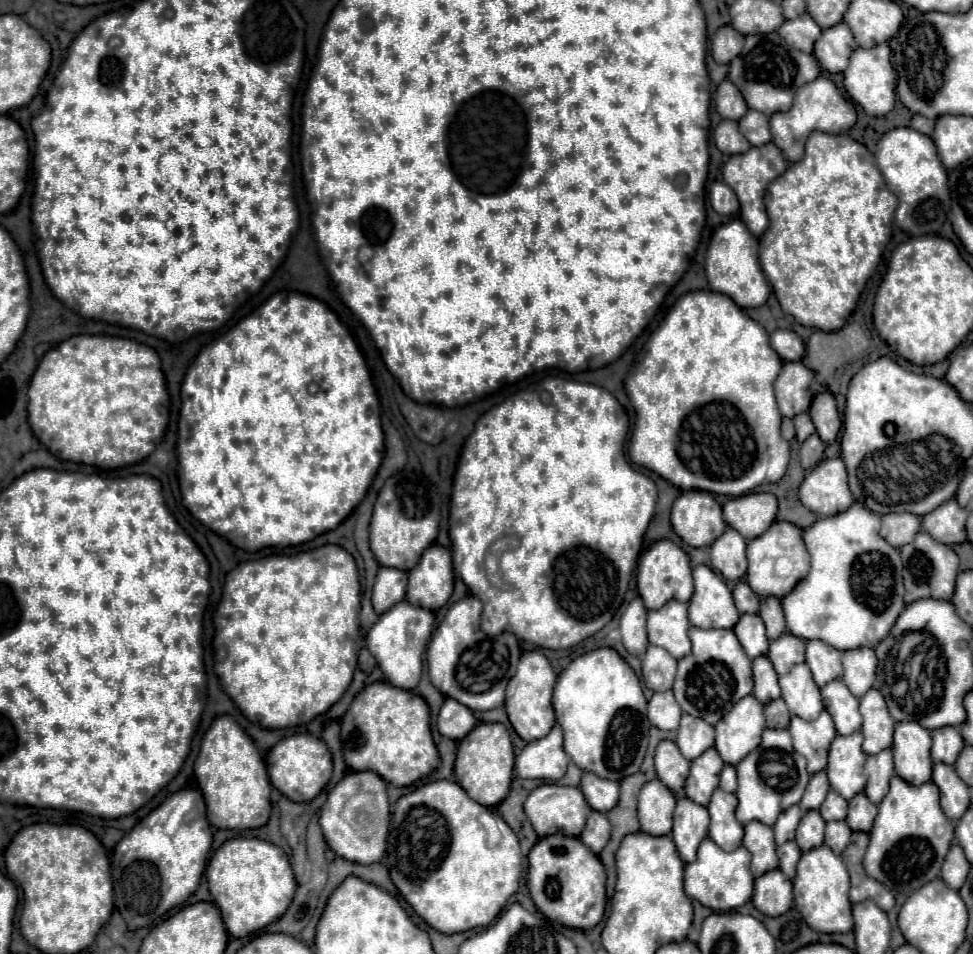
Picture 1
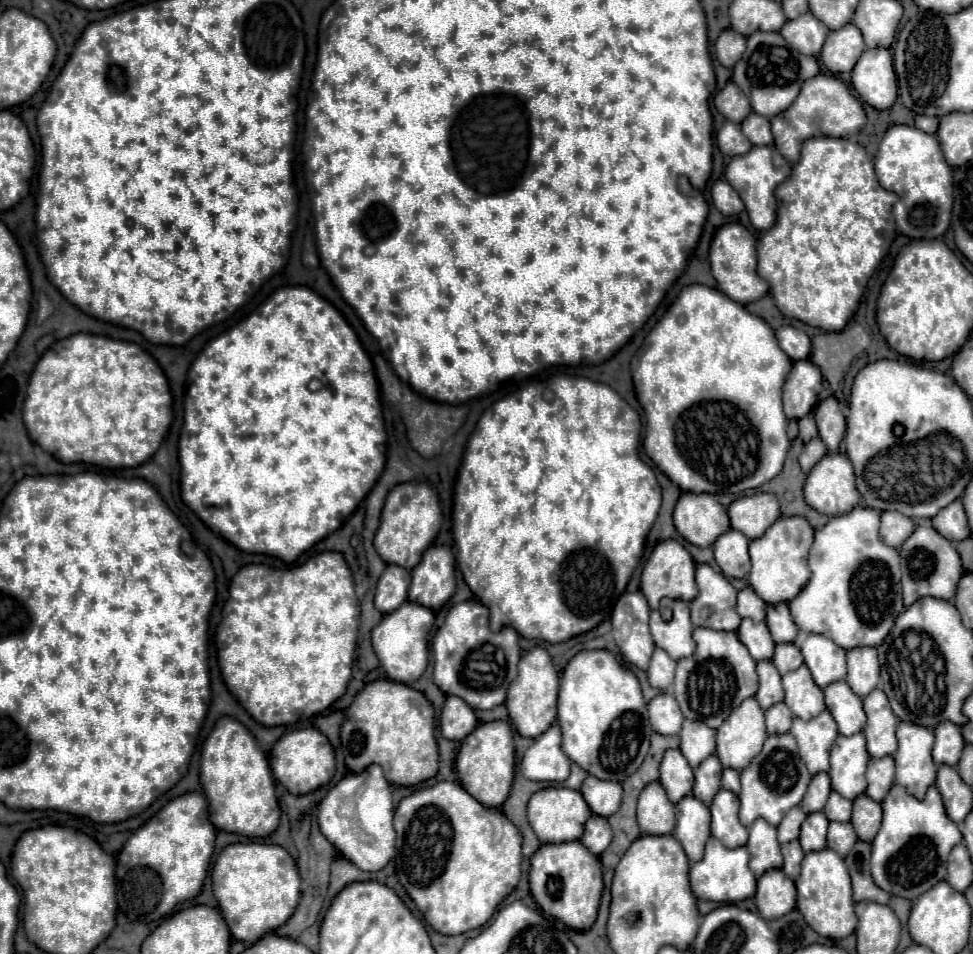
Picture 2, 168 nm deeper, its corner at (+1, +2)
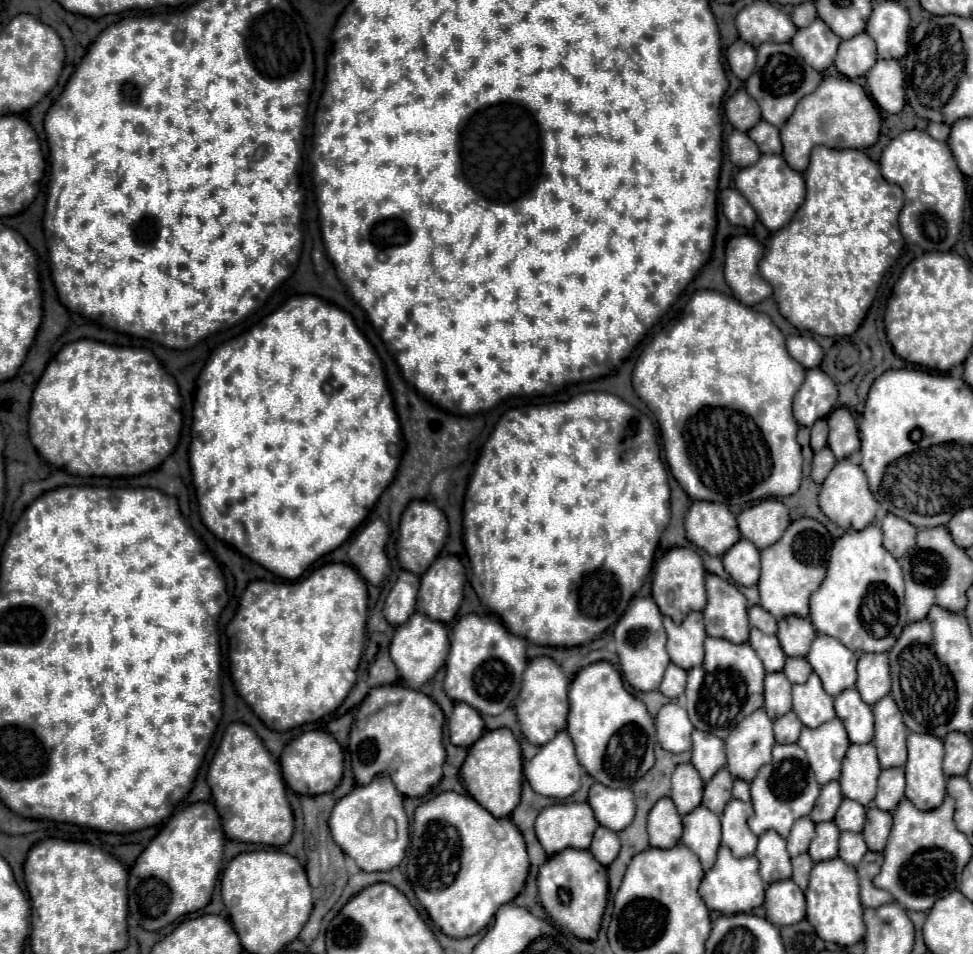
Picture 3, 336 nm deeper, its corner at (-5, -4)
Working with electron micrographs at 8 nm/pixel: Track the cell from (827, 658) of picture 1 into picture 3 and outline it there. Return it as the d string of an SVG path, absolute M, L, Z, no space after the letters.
M816 636L806 658L828 694L836 696L856 684L856 654L836 638Z

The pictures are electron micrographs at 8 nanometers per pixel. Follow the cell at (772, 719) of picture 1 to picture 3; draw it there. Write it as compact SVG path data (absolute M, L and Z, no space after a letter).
M788 712L774 720L774 736L776 736L778 744L796 742L800 732L802 732L802 722L798 720L798 716L794 712Z

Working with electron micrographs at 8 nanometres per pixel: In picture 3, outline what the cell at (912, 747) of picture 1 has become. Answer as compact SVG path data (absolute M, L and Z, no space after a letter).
M908 734L908 760L904 766L906 798L914 802L914 806L920 810L934 810L944 800L946 788L942 774L942 758L944 758L944 744L940 738L932 734Z

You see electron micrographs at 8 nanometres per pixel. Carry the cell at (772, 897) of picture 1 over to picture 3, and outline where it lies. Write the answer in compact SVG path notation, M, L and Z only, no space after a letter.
M792 880L772 882L766 888L766 918L774 926L796 924L806 916L806 902L802 890Z

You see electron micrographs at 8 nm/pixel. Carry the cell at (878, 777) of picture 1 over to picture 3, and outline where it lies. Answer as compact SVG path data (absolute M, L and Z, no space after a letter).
M902 768L882 770L878 778L878 792L874 798L874 806L892 812L902 798L904 798L904 770Z

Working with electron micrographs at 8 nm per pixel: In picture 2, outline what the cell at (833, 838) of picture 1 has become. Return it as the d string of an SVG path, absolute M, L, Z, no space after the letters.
M830 822L830 828L828 828L828 848L838 852L842 858L848 856L850 848L856 844L856 840L858 840L858 836L856 836L852 824Z

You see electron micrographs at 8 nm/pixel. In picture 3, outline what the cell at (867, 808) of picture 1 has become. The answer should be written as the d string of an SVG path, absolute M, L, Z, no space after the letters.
M868 808L866 812L866 824L864 824L864 840L868 842L868 848L874 852L882 852L888 840L892 828L892 814L886 810Z

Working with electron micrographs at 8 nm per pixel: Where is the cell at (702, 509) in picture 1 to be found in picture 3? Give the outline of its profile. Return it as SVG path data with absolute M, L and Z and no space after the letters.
M692 502L684 518L686 538L710 556L724 554L740 540L736 516L718 502Z

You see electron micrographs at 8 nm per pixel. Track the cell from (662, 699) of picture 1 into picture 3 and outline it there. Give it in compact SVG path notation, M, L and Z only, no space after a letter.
M670 702L666 706L660 708L658 716L656 716L656 736L658 736L658 744L674 754L686 752L692 748L692 722L688 718L688 712L676 704Z

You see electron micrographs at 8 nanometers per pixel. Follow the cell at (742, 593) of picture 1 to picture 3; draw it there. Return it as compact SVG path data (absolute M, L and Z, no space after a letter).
M750 606L748 608L748 618L750 618L750 626L762 630L764 634L776 634L778 620L772 614L768 614L762 606Z

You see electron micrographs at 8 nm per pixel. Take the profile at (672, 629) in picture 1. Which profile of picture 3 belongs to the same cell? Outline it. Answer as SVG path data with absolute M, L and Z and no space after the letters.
M690 612L682 624L674 624L672 618L664 618L664 628L666 628L666 650L670 660L684 668L690 670L692 666L700 666L704 660L704 620L702 612Z

